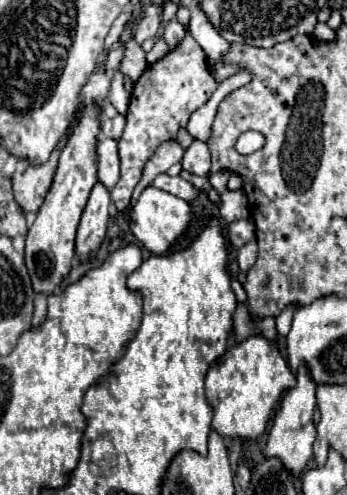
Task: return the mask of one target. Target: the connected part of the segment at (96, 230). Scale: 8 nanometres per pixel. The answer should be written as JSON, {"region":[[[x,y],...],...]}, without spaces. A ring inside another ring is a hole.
{"region":[[[97,182],[91,190],[89,202],[83,210],[83,216],[77,228],[75,252],[81,262],[95,258],[95,252],[101,246],[109,224],[109,206],[111,206],[111,192],[101,182]]]}

